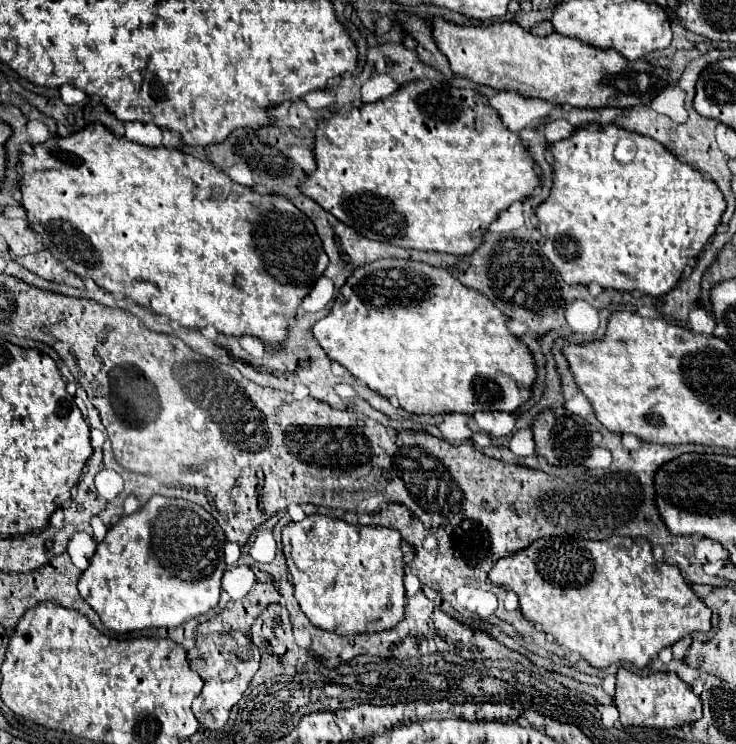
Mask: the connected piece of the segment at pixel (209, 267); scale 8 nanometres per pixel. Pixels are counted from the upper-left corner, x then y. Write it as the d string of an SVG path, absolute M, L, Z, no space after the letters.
M92 123L90 127L84 127L68 137L52 135L48 141L32 145L30 153L20 153L20 205L26 209L28 215L28 227L40 237L44 247L70 271L80 275L82 279L90 277L98 287L118 295L128 297L136 301L138 305L158 313L166 315L172 323L178 323L182 327L190 329L204 329L208 325L216 327L216 331L224 335L254 335L260 337L266 343L282 343L288 333L288 325L296 315L298 305L308 295L310 287L318 281L318 277L324 273L328 265L328 257L322 249L322 241L312 225L312 221L302 215L300 211L284 197L276 193L256 193L250 187L238 185L230 181L230 177L216 169L214 165L196 159L188 153L182 153L178 149L166 149L166 147L144 147L140 143L132 143L128 139L114 137L112 131L108 131L102 123Z

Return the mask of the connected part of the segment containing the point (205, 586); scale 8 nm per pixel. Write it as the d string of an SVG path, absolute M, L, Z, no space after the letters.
M152 495L136 513L122 515L118 523L108 529L104 541L96 547L88 569L80 575L78 591L112 631L128 633L150 627L178 627L218 605L220 579L226 571L224 541L226 537L218 521L202 507L184 499Z

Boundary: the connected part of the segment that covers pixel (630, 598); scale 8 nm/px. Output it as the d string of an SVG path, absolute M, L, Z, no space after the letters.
M612 535L602 541L582 541L568 537L544 537L534 541L526 551L500 559L488 579L494 585L512 589L520 599L522 615L540 625L562 647L578 651L592 667L610 667L618 661L630 661L644 667L664 647L672 647L678 639L710 629L710 609L688 587L680 569L660 563L652 557L648 539Z

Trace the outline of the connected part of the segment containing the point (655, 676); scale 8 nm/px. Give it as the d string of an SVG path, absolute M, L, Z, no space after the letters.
M618 669L616 673L616 695L614 705L620 711L622 725L642 725L642 727L678 727L684 723L694 723L702 715L702 701L692 693L692 689L676 673L652 673L638 677L628 669Z

